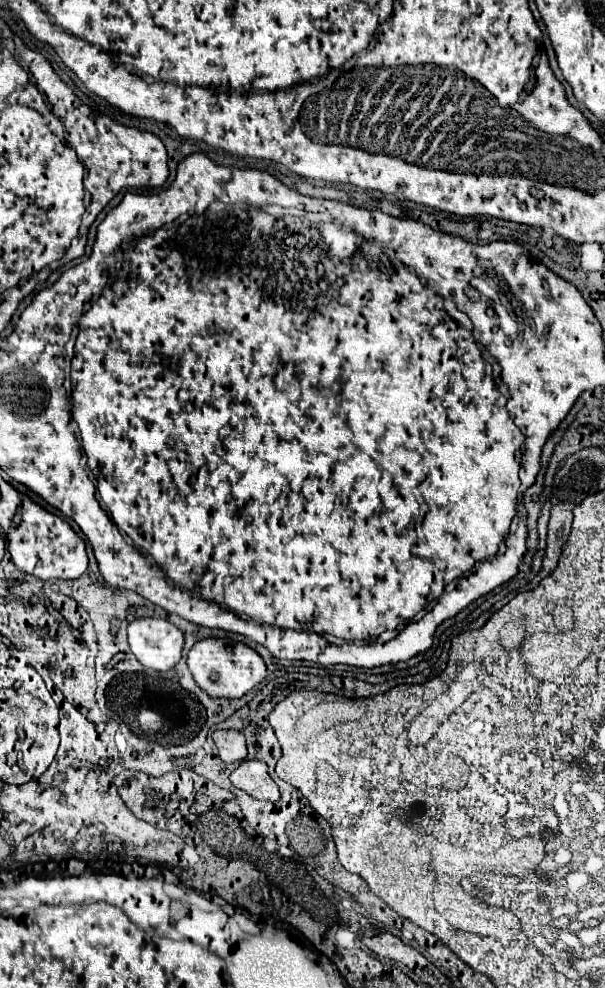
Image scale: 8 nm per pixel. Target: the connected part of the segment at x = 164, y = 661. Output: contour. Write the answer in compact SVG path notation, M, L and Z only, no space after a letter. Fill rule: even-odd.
M139 618L129 626L129 646L145 668L167 672L181 660L183 632L169 620Z

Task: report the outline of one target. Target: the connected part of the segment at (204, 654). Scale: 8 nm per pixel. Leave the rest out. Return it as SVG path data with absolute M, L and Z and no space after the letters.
M207 638L197 642L187 654L187 666L197 682L209 696L217 698L241 698L251 688L255 688L267 674L263 658L249 646L241 642L221 640L221 638Z

